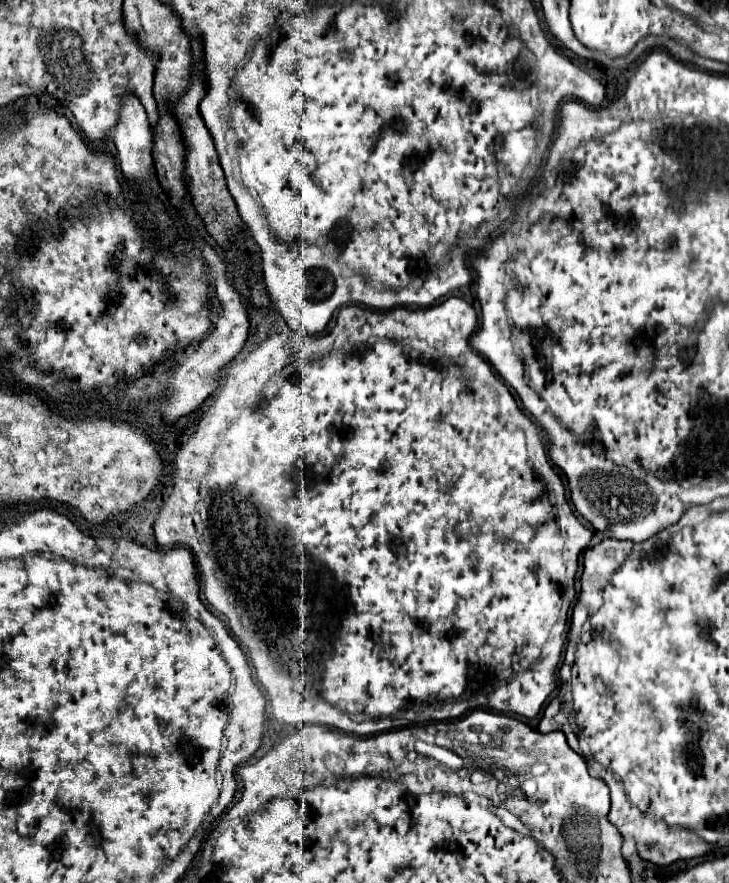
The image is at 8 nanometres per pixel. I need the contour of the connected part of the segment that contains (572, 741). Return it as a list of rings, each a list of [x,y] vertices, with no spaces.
[[[560,698],[560,702],[552,702],[544,712],[546,712],[546,714],[542,716],[538,730],[540,730],[540,732],[562,730],[562,732],[566,734],[566,738],[568,738],[570,748],[576,750],[578,754],[584,754],[582,750],[578,750],[578,736],[570,730],[570,720],[568,720],[568,716],[570,716],[570,708],[564,706],[564,700]]]

